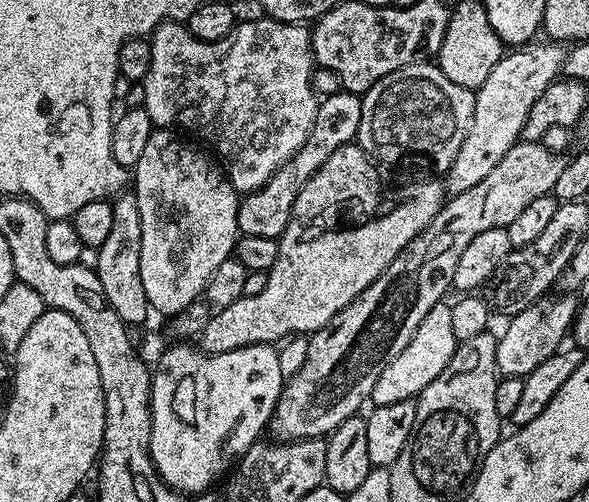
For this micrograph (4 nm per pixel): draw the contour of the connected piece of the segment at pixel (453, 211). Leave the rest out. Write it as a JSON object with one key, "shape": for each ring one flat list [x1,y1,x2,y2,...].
{"shape":[[518,141,514,147,507,149,507,157,503,157,503,161,499,161,499,165,495,165,495,169,491,169,491,173,487,173,487,177,483,177,479,185,467,189,467,193,446,198,431,225,427,225,423,233,415,236,402,249,399,257,395,257,395,261,387,265,387,269,368,289,355,297,351,305,342,309,332,323,308,336,305,363,299,373,292,375,282,386,281,396,269,419,268,430,273,431,272,438,277,441,320,439,333,432,344,419,358,414,362,410,360,407,372,396,379,373,383,373,383,369,387,369,387,365,391,365,392,359,402,351,403,345,411,341,415,329,419,329,419,321,423,321,423,317,431,313,433,306,446,298,445,290,448,292,452,288,455,265,459,262,463,249,467,249,467,244,478,233,487,229,509,227,525,206,535,201,535,197,550,194,559,173,563,173,565,161,565,155,551,153,551,149,547,149,542,143]]}

